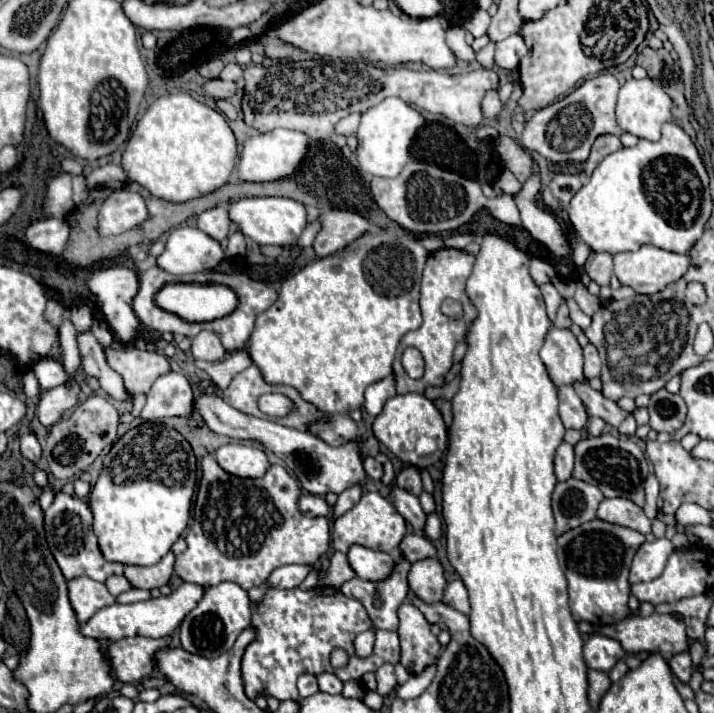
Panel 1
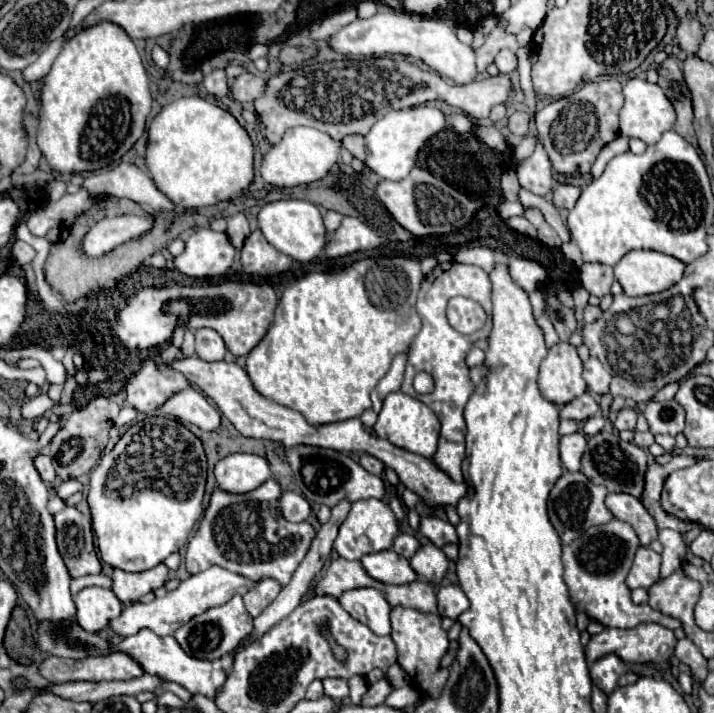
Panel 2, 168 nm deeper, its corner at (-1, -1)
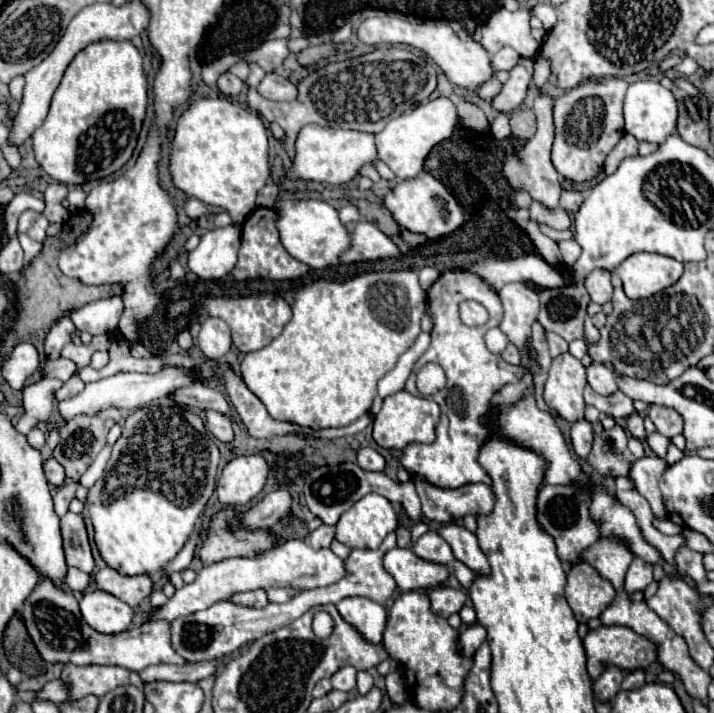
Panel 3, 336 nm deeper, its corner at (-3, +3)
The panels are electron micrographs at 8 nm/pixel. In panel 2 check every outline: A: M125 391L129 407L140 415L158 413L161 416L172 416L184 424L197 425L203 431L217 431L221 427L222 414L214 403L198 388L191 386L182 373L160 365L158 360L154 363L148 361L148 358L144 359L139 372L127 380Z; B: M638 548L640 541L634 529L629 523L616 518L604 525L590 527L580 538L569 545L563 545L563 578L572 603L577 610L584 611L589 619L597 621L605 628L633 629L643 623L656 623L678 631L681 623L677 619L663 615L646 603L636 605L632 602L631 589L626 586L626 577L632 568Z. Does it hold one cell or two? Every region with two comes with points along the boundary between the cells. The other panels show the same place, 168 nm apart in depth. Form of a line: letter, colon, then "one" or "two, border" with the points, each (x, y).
A: two, border (191, 386), (173, 394), (157, 410), (158, 412)
B: one

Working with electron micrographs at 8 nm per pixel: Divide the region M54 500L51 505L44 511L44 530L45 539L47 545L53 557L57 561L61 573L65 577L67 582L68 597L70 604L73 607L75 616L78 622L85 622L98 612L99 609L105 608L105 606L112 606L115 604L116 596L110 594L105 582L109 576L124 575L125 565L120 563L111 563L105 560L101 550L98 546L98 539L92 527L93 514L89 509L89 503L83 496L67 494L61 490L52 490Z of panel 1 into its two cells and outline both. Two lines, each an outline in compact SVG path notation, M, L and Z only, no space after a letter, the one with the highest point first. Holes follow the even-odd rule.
M53 489L52 493L53 503L44 511L45 539L65 579L89 577L96 582L105 583L109 576L124 575L124 564L111 563L101 554L92 527L93 514L87 499L83 496L67 494L62 489Z
M75 577L67 582L68 597L78 622L85 622L105 606L115 604L116 596L110 594L105 583L89 577Z

